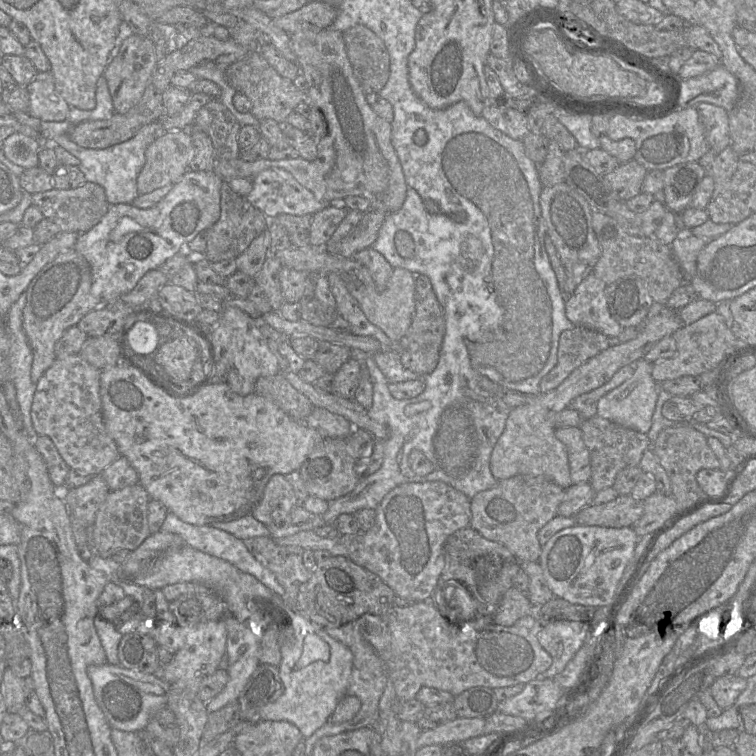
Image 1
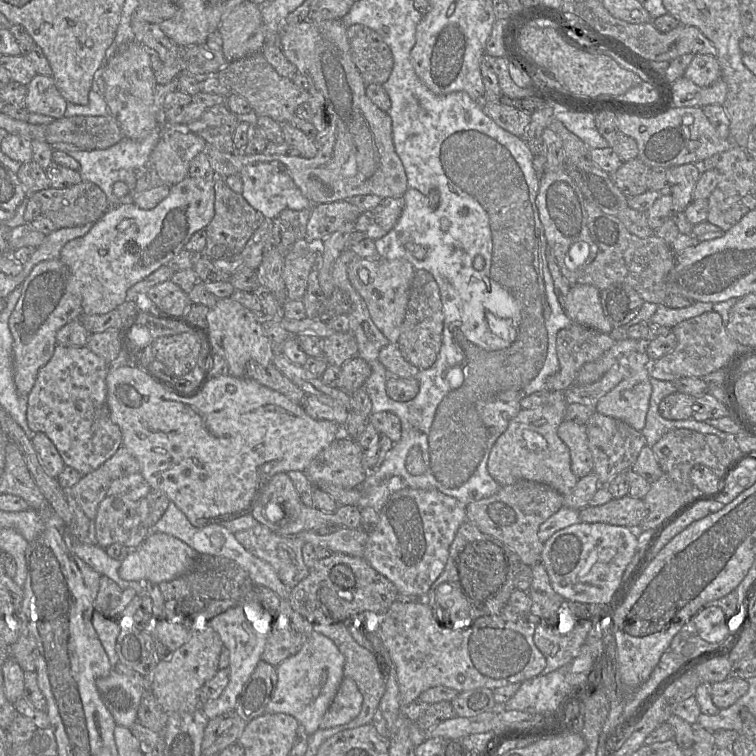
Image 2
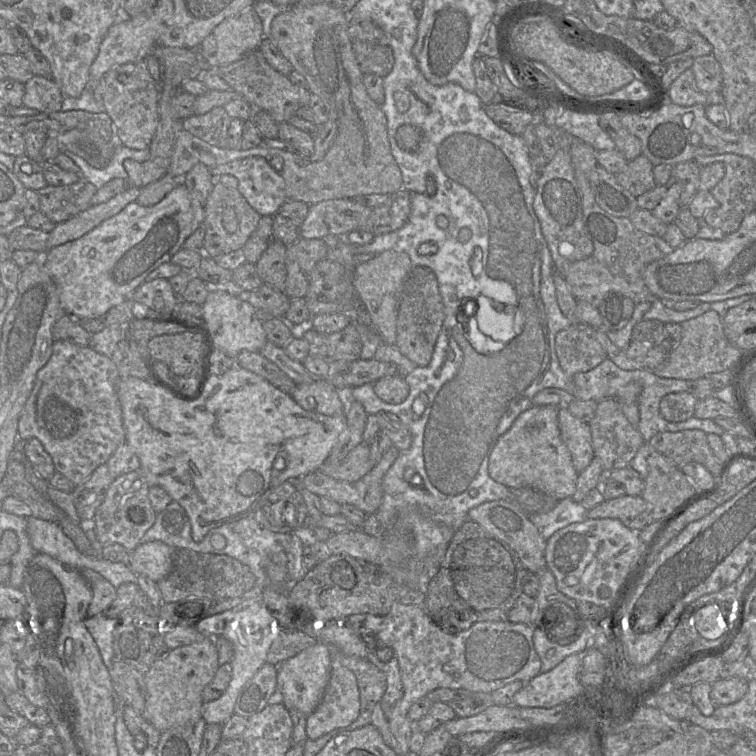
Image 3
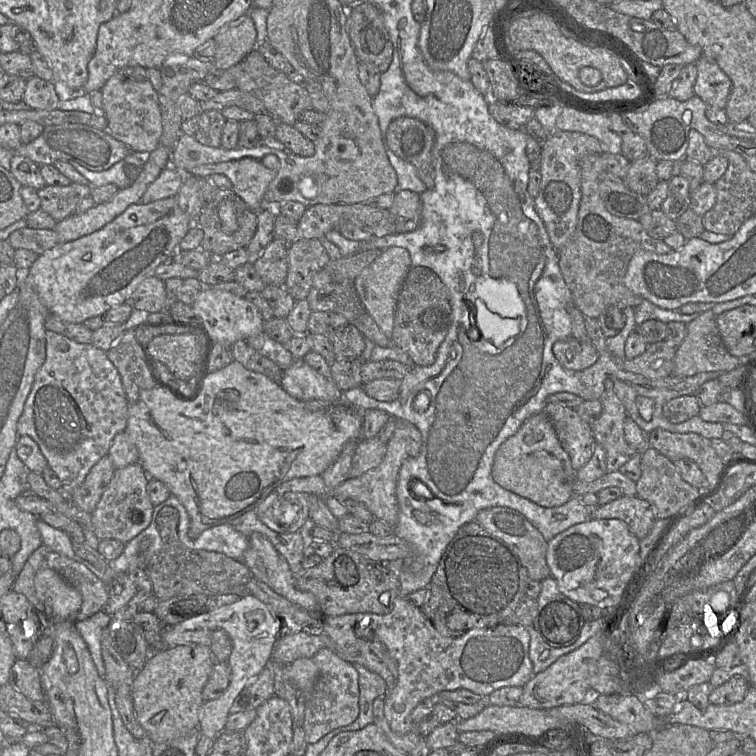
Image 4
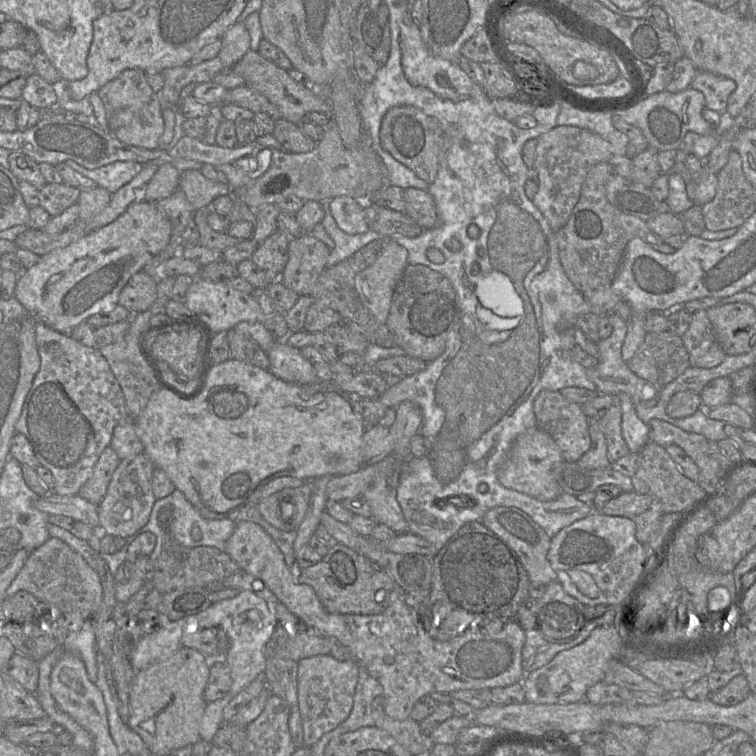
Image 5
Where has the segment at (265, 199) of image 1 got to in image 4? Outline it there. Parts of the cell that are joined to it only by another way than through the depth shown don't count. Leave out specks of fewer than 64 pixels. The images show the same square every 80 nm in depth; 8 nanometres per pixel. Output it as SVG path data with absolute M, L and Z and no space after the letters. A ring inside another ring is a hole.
M272 154L266 155L260 158L242 157L237 160L231 160L227 162L221 162L216 164L203 164L196 166L189 170L189 174L208 178L212 174L223 174L232 184L232 190L237 194L248 207L255 212L258 212L265 208L265 193L269 187L271 181L277 175L280 168L279 158Z

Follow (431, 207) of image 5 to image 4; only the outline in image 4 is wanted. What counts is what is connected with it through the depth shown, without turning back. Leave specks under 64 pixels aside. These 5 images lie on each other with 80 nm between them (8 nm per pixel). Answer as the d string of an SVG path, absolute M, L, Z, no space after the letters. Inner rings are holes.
M397 190L394 202L388 210L394 218L396 233L412 232L421 222L420 194L409 190Z

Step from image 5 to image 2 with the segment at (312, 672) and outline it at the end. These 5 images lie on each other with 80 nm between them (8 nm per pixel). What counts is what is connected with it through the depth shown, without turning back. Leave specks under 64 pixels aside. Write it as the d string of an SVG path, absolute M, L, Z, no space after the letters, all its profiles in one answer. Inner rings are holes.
M343 677L337 693L321 719L319 729L341 726L355 719L362 707L363 696L355 681Z

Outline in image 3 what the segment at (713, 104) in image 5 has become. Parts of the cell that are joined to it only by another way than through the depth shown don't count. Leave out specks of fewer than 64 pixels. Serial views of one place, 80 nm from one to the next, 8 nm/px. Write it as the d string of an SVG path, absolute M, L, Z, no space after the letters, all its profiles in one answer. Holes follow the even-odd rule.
M712 54L694 59L691 67L697 89L712 97L712 101L721 101L722 70Z

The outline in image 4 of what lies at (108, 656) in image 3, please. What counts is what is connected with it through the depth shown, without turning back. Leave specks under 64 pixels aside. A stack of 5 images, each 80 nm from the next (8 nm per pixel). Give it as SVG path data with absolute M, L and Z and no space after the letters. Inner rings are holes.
M105 610L99 611L95 615L82 621L75 621L75 627L87 644L97 672L101 677L105 677L106 669L102 658L101 635L108 626L112 615Z

